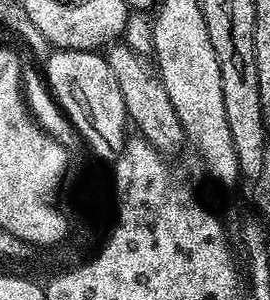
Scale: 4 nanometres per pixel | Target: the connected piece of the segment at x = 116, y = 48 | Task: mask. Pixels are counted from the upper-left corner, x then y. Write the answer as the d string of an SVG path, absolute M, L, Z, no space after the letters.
M113 43L107 46L106 56L110 63L110 71L114 71L114 79L118 79L118 87L122 87L122 99L126 103L129 122L135 128L136 125L140 128L137 129L139 134L144 140L149 141L159 153L171 155L171 153L178 152L180 144L185 144L186 136L182 123L170 103L170 95L166 95L166 87L160 82L160 74L145 58L139 57L138 54L135 54L130 47L123 43Z

